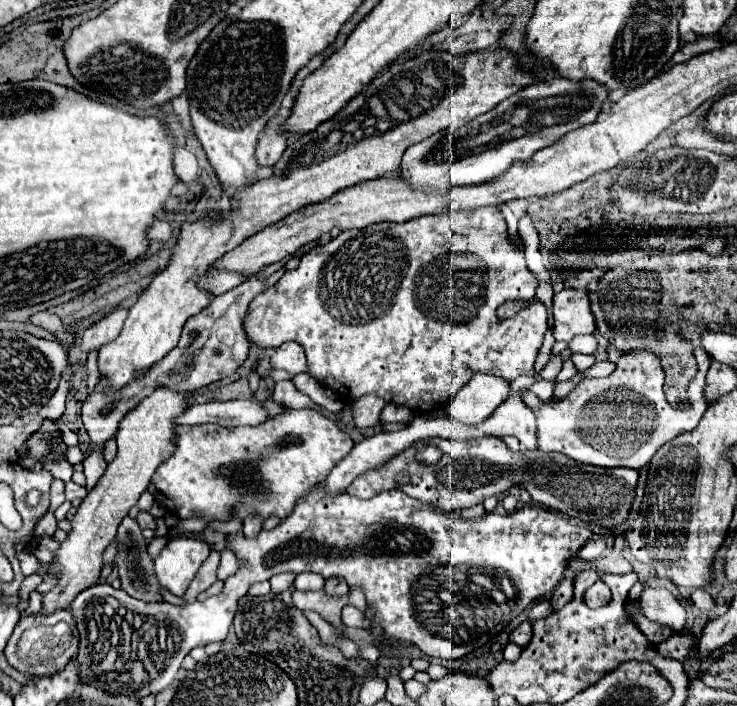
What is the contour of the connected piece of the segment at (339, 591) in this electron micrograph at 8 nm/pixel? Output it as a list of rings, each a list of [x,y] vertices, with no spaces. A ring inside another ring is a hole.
[[[328,580],[328,582],[324,584],[324,592],[326,592],[328,596],[346,596],[348,586],[344,584],[344,580]]]

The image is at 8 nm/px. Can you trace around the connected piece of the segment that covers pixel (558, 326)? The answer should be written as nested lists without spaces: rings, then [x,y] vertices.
[[[562,290],[554,296],[554,338],[570,342],[576,334],[594,334],[596,320],[584,290]]]

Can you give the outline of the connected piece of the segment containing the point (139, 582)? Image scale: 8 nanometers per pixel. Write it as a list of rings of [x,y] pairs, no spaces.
[[[124,518],[118,528],[120,556],[116,556],[116,566],[120,570],[122,590],[132,598],[144,602],[162,602],[158,592],[160,584],[152,572],[152,560],[146,552],[146,542],[140,534],[138,524],[132,518]]]

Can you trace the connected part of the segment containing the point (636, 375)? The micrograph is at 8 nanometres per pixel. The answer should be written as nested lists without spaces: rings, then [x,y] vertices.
[[[696,348],[694,356],[698,362],[698,374],[688,386],[688,410],[674,410],[668,404],[662,390],[664,370],[660,366],[660,356],[652,350],[632,350],[622,354],[616,370],[608,378],[584,378],[576,390],[560,402],[540,406],[536,412],[540,450],[560,452],[578,464],[640,470],[664,442],[694,430],[706,412],[702,388],[710,356],[702,348]]]

